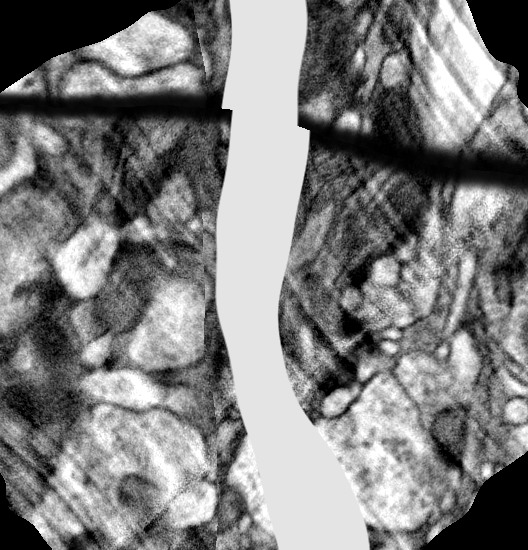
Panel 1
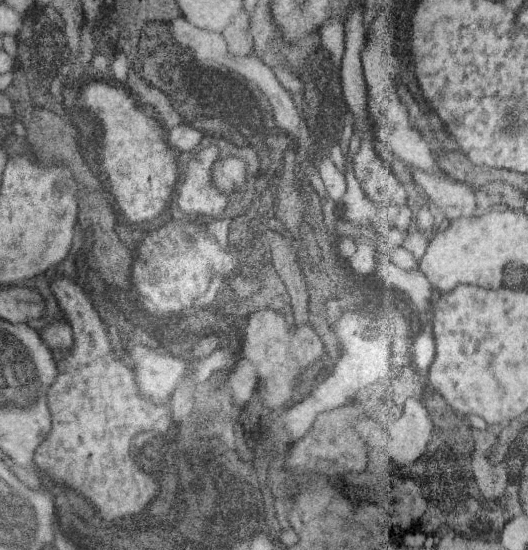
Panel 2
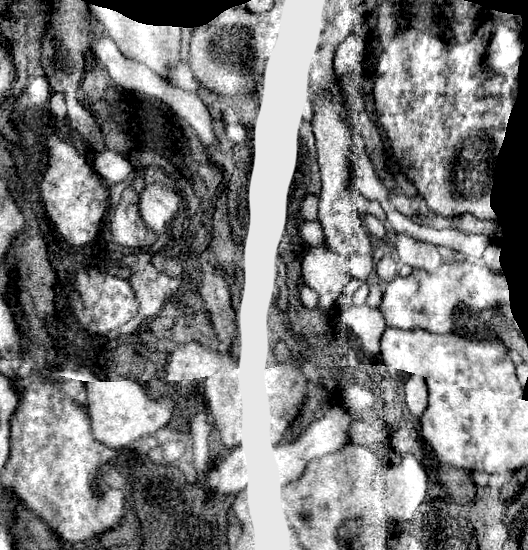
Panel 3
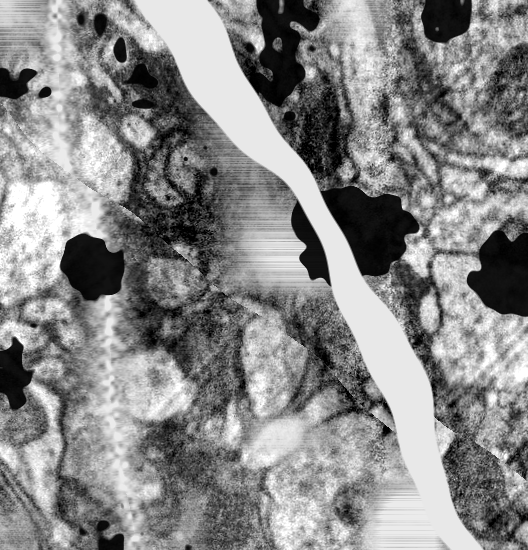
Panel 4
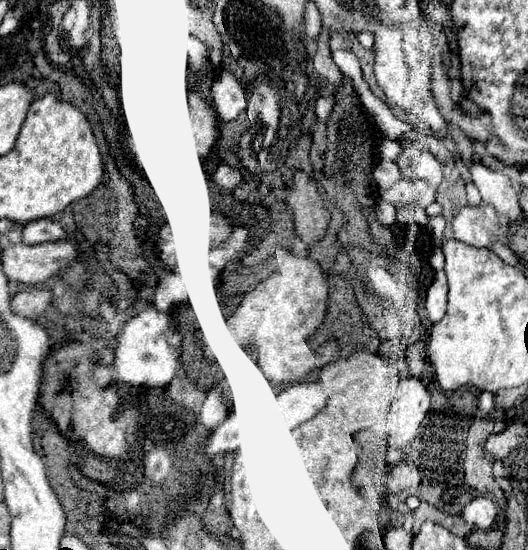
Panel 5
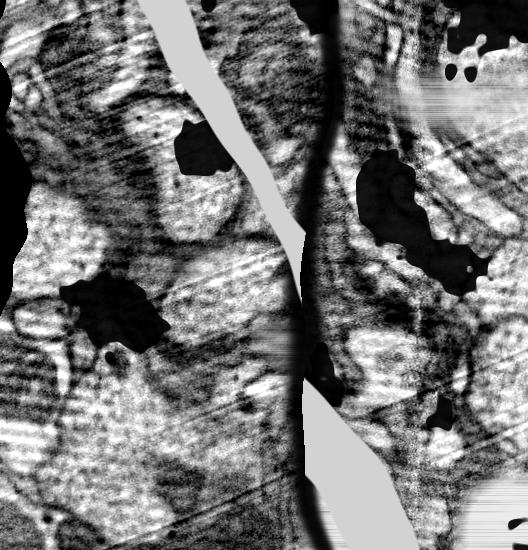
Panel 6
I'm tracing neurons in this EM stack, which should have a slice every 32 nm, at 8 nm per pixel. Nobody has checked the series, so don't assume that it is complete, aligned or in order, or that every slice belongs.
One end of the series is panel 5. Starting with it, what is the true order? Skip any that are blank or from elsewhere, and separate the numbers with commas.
5, 1, 4, 3, 2, 6

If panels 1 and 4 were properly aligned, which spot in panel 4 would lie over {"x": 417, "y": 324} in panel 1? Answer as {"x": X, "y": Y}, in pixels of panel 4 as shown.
{"x": 411, "y": 200}

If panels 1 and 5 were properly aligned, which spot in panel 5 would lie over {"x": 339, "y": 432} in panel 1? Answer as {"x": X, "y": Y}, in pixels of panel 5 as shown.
{"x": 454, "y": 328}

